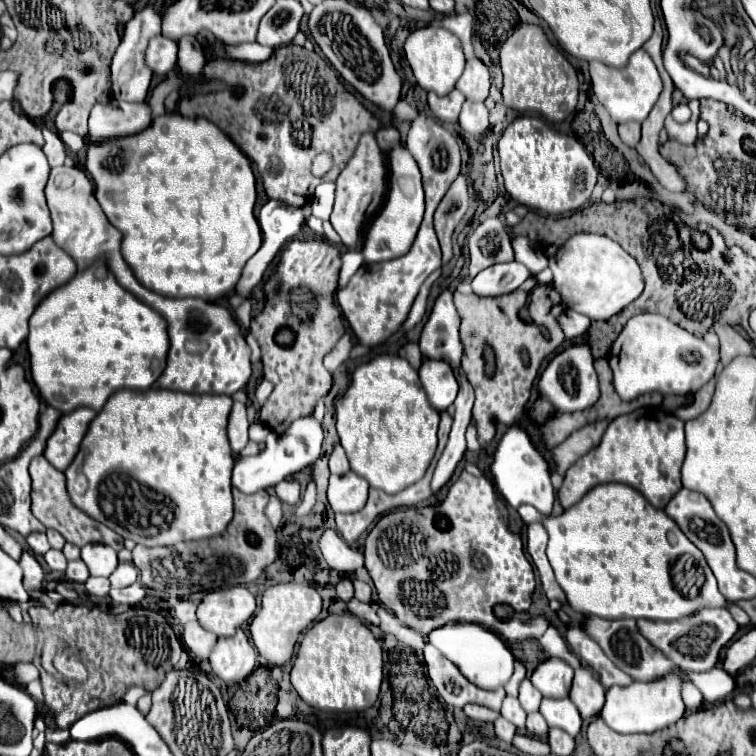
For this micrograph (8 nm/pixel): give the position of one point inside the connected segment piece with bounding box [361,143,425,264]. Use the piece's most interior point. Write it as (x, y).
(392, 232)

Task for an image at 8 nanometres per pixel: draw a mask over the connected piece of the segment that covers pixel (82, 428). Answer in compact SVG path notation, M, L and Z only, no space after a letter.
M81 407L77 411L71 411L63 415L57 423L57 429L49 437L47 449L45 449L45 459L59 471L65 471L75 455L79 453L79 445L85 437L85 431L89 429L91 421L95 419L95 411L89 407Z

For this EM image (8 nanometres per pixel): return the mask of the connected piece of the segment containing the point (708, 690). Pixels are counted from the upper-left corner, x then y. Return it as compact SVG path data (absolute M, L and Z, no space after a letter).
M715 667L713 671L707 671L707 673L687 673L687 675L697 685L706 703L723 701L735 689L733 677L727 671L723 671L721 667Z

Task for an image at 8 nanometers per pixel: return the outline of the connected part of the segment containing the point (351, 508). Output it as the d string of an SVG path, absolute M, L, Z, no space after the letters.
M353 471L345 475L331 475L327 499L335 513L355 513L361 511L367 503L367 491L369 485L363 477L355 475Z

